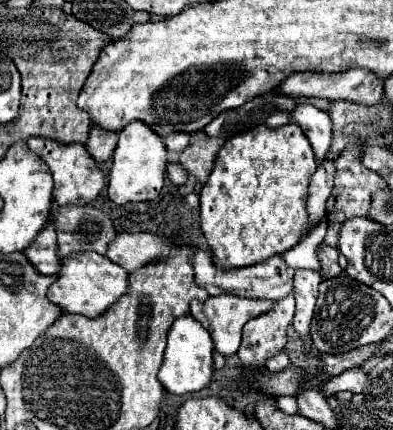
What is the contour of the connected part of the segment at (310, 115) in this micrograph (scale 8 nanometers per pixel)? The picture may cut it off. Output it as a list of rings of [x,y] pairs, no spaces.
[[[300,103],[292,111],[292,123],[300,125],[304,135],[308,137],[316,159],[322,163],[326,159],[330,141],[332,141],[332,121],[326,111],[320,111],[314,105]]]

